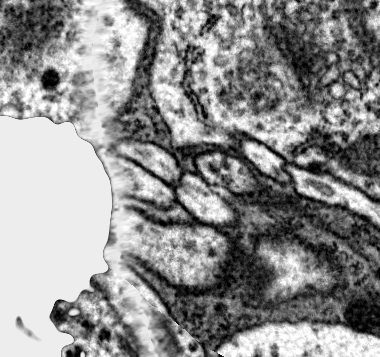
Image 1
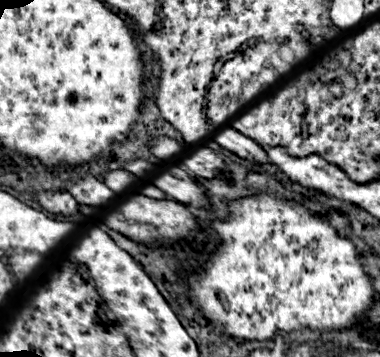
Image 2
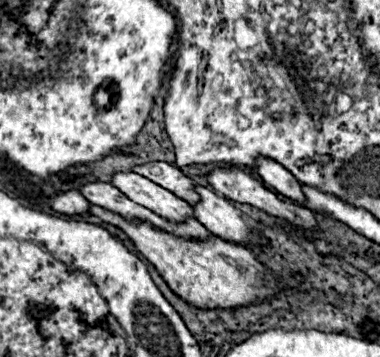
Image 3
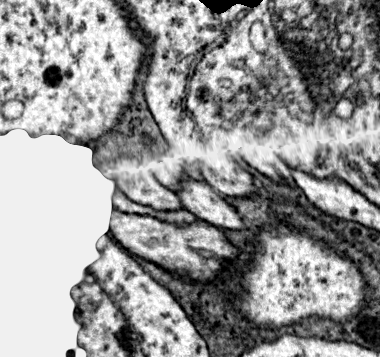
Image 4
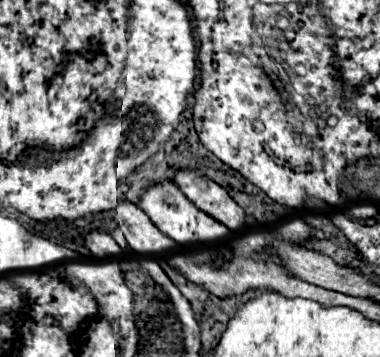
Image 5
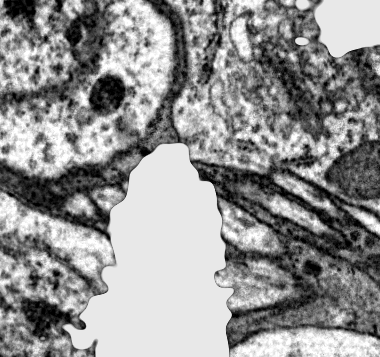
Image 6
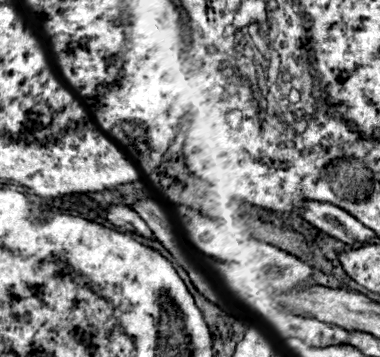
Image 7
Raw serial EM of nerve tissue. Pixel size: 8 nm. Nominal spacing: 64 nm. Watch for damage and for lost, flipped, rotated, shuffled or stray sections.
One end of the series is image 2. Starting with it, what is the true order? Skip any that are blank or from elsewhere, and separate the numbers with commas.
2, 4, 1, 3, 6, 5, 7

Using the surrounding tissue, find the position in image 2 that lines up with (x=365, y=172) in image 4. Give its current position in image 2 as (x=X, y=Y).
(x=344, y=154)

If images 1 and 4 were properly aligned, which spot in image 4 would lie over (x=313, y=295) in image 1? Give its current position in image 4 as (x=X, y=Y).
(x=323, y=308)

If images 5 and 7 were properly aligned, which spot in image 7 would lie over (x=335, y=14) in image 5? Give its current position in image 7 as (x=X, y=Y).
(x=318, y=3)

